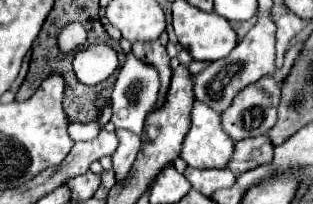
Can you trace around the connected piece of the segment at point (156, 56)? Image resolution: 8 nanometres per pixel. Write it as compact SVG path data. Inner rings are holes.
M166 31L156 39L156 41L146 41L146 43L132 43L132 53L138 59L144 59L146 63L152 63L158 71L160 71L160 83L164 83L164 87L160 89L160 103L164 103L164 95L172 77L170 71L170 57L166 53L166 43L168 43L168 35Z

